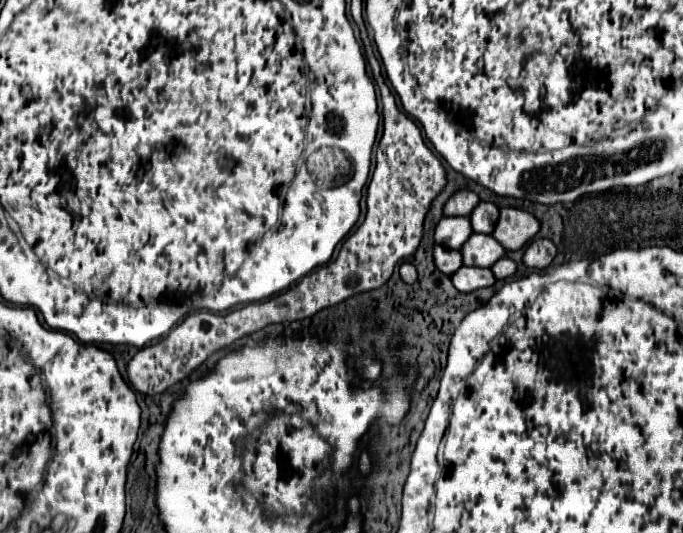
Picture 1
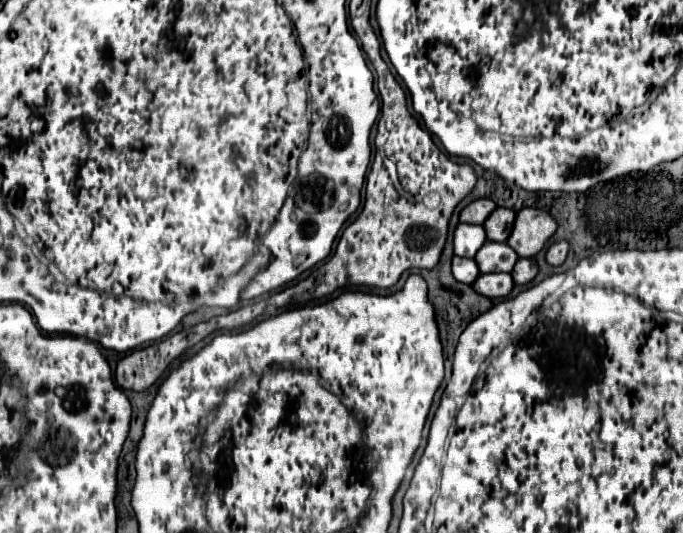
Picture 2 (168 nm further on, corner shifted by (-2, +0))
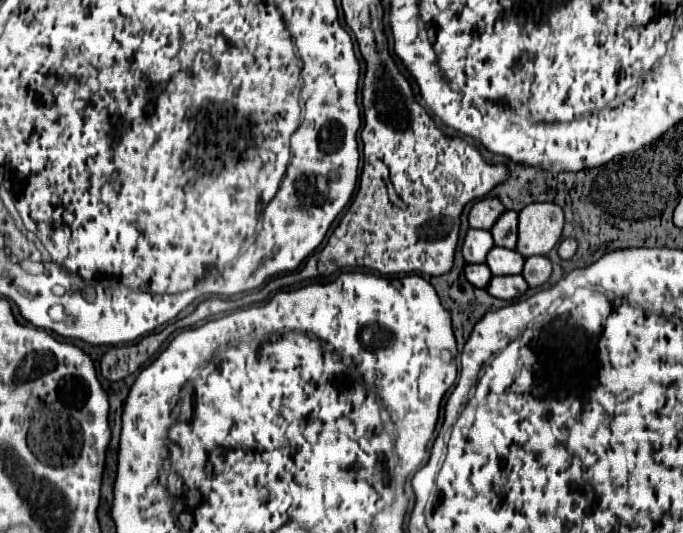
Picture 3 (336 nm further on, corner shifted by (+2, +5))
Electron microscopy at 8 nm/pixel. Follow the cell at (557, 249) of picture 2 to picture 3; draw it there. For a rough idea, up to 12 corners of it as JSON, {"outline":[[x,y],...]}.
{"outline":[[564,238],[558,244],[560,258],[572,258],[576,252],[576,240]]}

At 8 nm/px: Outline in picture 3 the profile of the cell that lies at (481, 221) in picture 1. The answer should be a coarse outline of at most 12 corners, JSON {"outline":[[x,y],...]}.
{"outline":[[506,210],[490,228],[494,244],[516,248],[518,214]]}

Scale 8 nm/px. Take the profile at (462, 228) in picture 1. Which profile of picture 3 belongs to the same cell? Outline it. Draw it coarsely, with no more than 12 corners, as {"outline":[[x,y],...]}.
{"outline":[[468,228],[462,256],[480,264],[494,240],[488,230]]}

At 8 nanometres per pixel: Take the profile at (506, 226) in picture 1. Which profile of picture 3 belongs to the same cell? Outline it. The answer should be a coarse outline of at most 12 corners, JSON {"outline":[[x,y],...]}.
{"outline":[[528,204],[518,214],[516,252],[550,252],[562,234],[556,204]]}

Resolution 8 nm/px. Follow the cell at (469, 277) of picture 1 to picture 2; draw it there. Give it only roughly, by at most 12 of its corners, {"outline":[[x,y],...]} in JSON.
{"outline":[[510,273],[480,275],[472,287],[486,297],[514,289]]}

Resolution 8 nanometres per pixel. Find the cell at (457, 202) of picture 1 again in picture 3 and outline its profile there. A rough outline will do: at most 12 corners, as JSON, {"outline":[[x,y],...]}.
{"outline":[[482,198],[470,208],[470,228],[490,230],[504,206]]}

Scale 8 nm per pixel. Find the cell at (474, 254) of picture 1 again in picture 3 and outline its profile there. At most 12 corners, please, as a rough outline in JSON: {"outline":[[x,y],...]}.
{"outline":[[492,248],[486,266],[494,276],[520,274],[524,258],[516,250]]}

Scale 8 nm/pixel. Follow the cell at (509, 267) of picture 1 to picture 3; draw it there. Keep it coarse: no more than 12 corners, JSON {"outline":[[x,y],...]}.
{"outline":[[546,256],[524,260],[522,276],[528,286],[548,280],[552,264]]}

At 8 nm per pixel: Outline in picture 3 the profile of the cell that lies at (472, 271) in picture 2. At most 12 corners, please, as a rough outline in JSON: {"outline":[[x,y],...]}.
{"outline":[[466,264],[464,274],[478,288],[492,278],[486,264]]}

